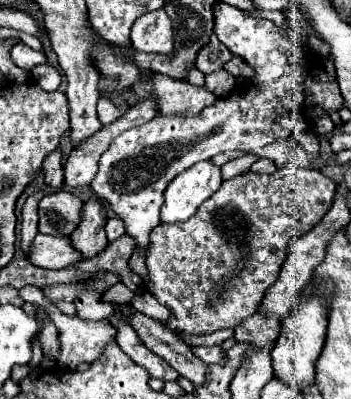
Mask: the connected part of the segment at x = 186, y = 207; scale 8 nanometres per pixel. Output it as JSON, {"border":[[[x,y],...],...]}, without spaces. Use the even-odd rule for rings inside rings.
{"border":[[[209,160],[193,164],[181,172],[165,190],[165,204],[161,208],[161,222],[185,222],[197,208],[219,190],[223,178],[221,168]]]}

